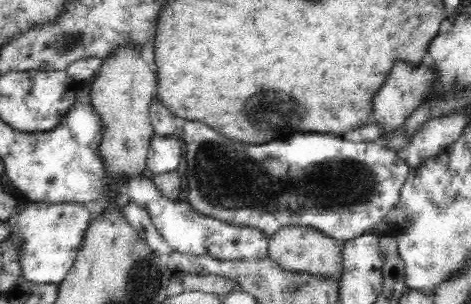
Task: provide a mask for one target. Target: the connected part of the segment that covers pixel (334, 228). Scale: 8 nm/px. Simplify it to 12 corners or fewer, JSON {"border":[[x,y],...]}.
{"border":[[183,122],[187,202],[270,237],[342,242],[392,216],[410,174],[380,141],[239,144]]}

